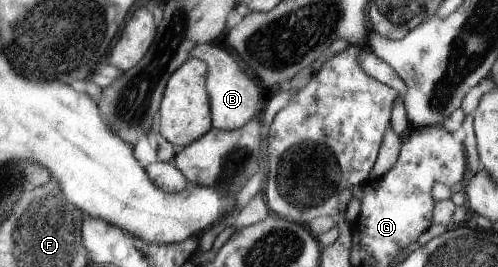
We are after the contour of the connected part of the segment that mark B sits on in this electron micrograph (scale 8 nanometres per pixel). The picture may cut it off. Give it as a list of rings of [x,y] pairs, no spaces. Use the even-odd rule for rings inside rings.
[[[212,43],[197,45],[190,52],[191,57],[201,59],[208,64],[211,75],[209,80],[209,102],[212,118],[212,126],[219,130],[233,130],[247,124],[259,108],[259,100],[265,93],[257,79],[251,79],[241,70],[235,60],[235,56],[229,54],[227,50],[213,46]]]

